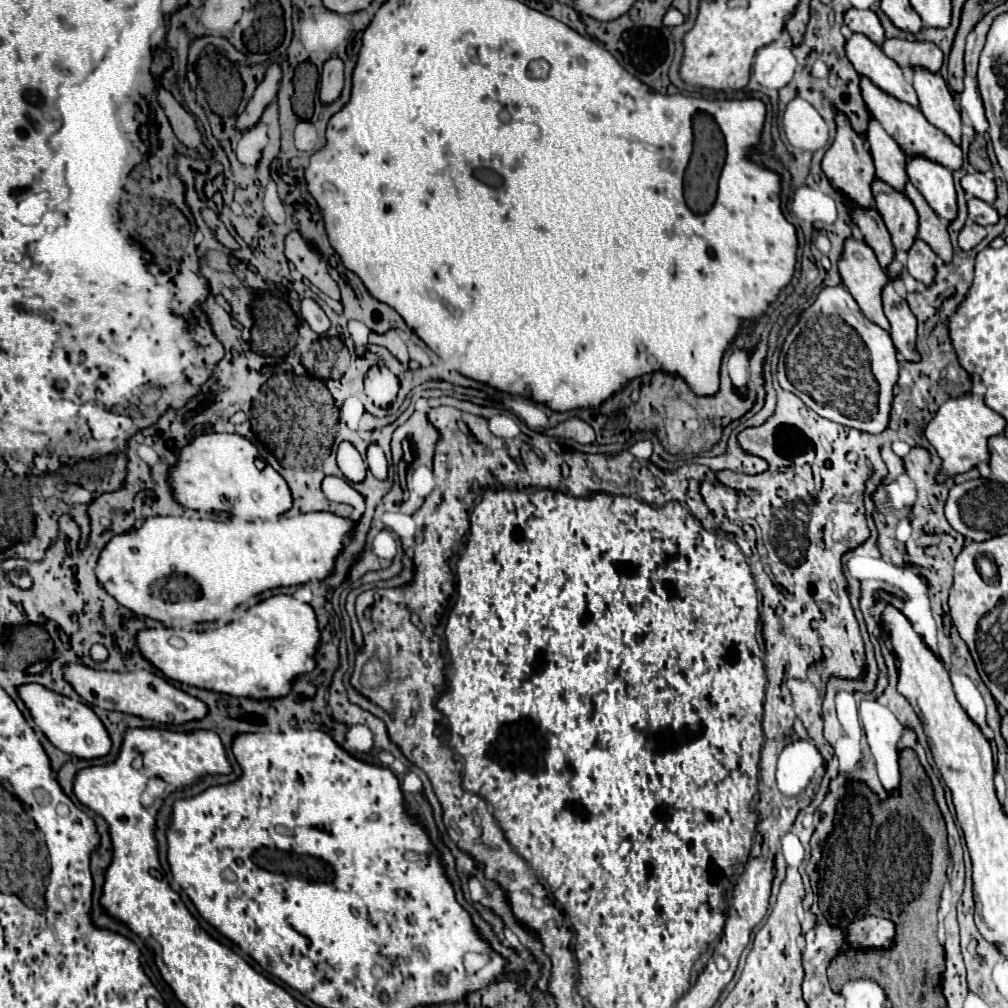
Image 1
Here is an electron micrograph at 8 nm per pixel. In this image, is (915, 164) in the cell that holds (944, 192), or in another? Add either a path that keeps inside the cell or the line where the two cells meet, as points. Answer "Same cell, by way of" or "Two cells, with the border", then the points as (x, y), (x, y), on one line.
Same cell, by way of (931, 175)

